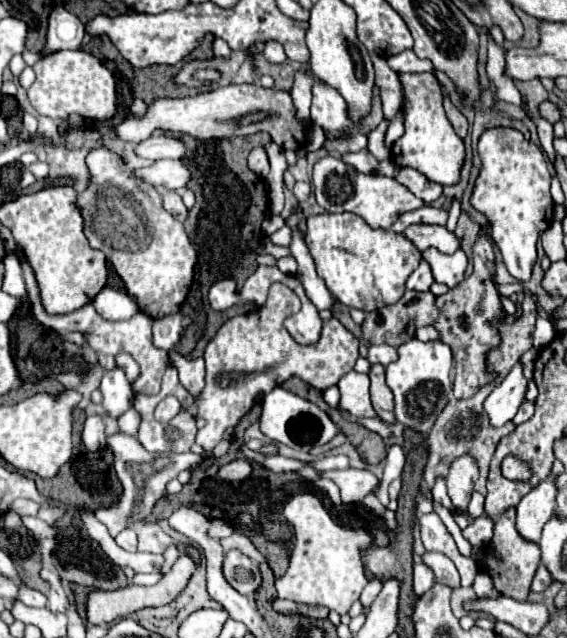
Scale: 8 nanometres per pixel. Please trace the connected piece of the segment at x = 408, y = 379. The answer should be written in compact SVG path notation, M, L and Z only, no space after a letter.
M412 338L398 346L398 360L386 366L386 384L394 394L394 416L396 422L404 424L410 430L416 430L422 436L428 436L436 418L448 404L452 392L452 352L440 342L420 342Z

